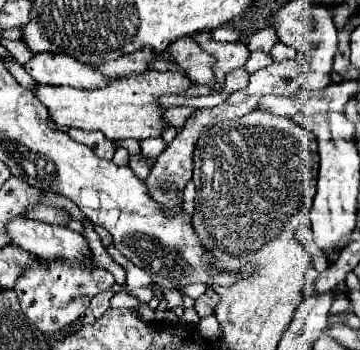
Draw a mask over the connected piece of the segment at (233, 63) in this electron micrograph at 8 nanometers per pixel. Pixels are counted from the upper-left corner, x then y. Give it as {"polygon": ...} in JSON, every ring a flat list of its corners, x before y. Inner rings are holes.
{"polygon":[[195,32,191,36,209,56,215,58,213,64,213,74,215,74,215,84,211,86,213,90,221,90,225,84,225,76,235,70,243,68,243,64,249,58,249,50,243,42,217,42,211,38,211,32]]}

